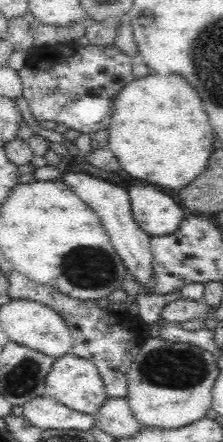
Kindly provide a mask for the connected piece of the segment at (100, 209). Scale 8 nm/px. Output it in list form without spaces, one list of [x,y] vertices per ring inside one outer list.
[[[72,170],[61,175],[60,180],[71,189],[81,201],[87,205],[100,217],[100,222],[104,225],[106,232],[109,234],[113,248],[117,250],[119,257],[123,260],[127,268],[129,278],[133,277],[143,285],[140,292],[144,292],[144,286],[151,277],[151,236],[147,235],[134,220],[132,214],[132,205],[130,202],[129,192],[123,188],[123,185],[115,185],[109,179],[103,180],[87,172]]]

